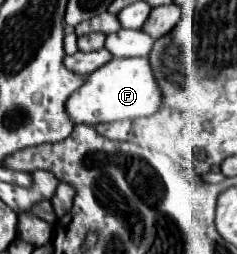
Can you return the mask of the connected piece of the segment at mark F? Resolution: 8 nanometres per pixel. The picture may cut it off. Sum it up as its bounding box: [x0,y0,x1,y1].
[65,58,161,124]

